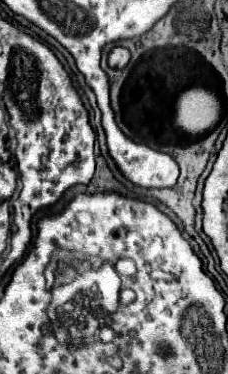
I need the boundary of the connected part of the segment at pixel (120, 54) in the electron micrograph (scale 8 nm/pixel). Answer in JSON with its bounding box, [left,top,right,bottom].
[109,47,131,69]

